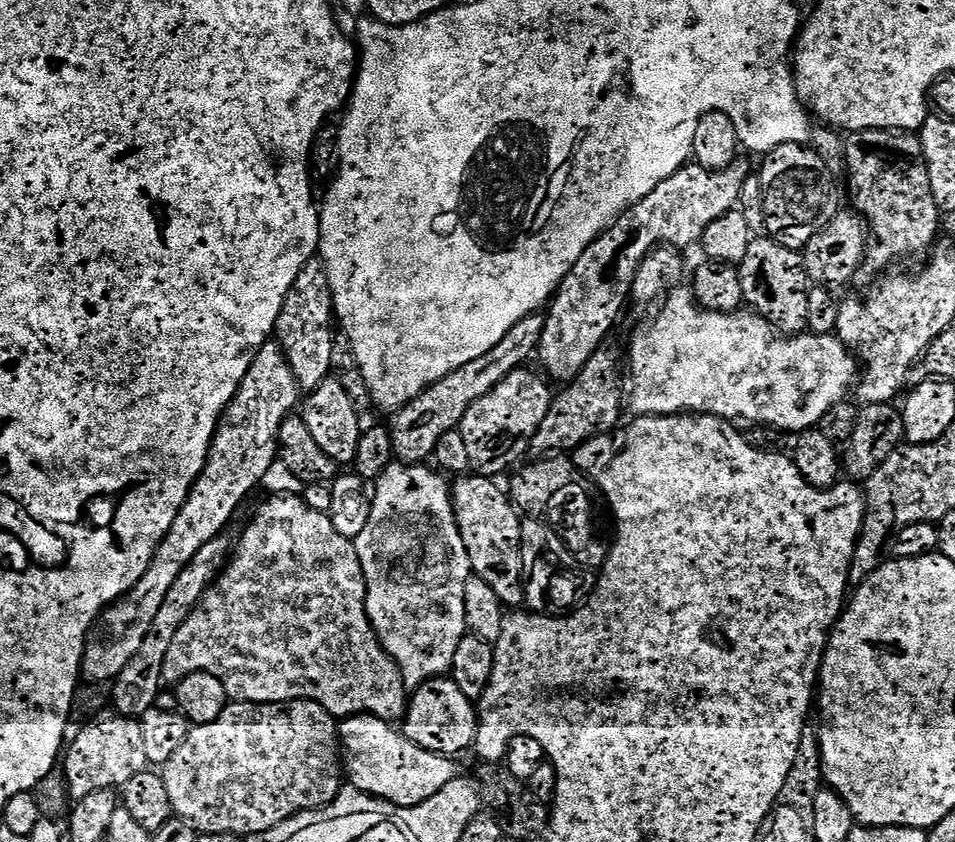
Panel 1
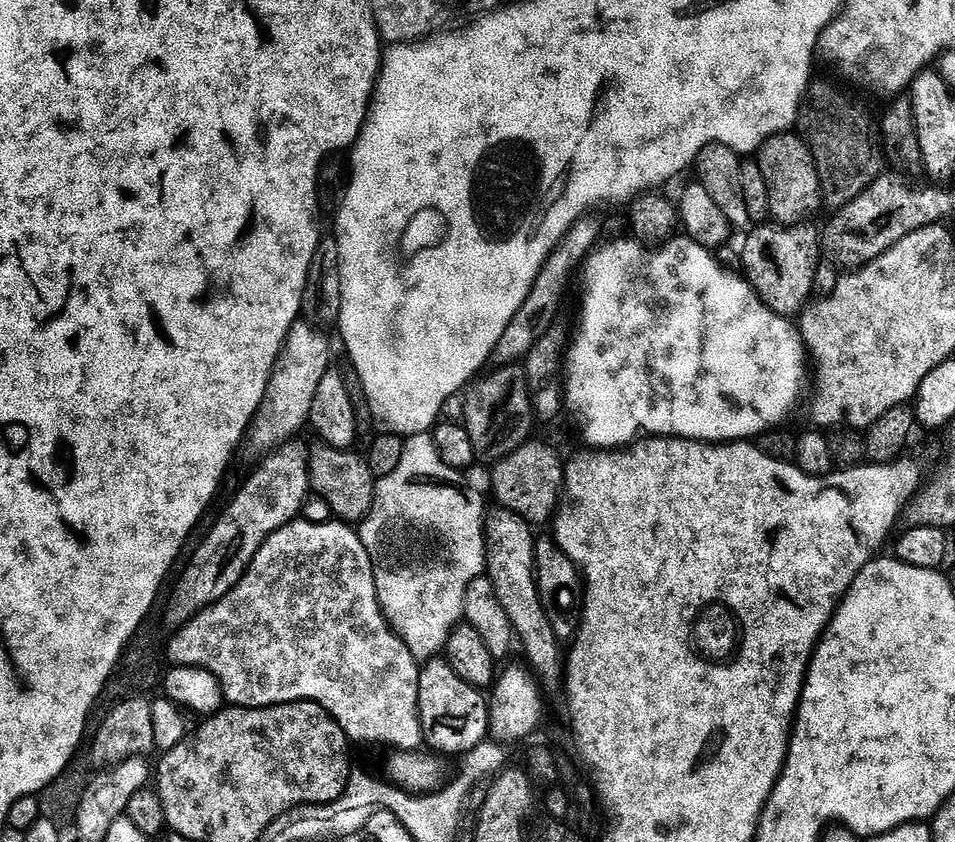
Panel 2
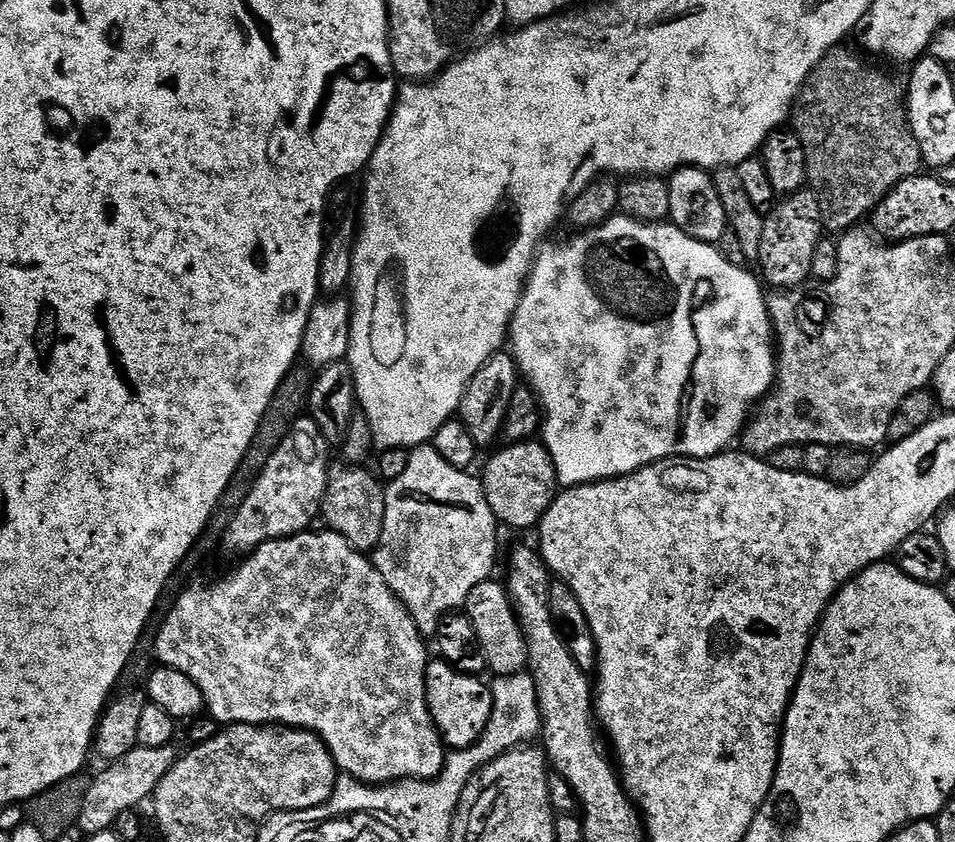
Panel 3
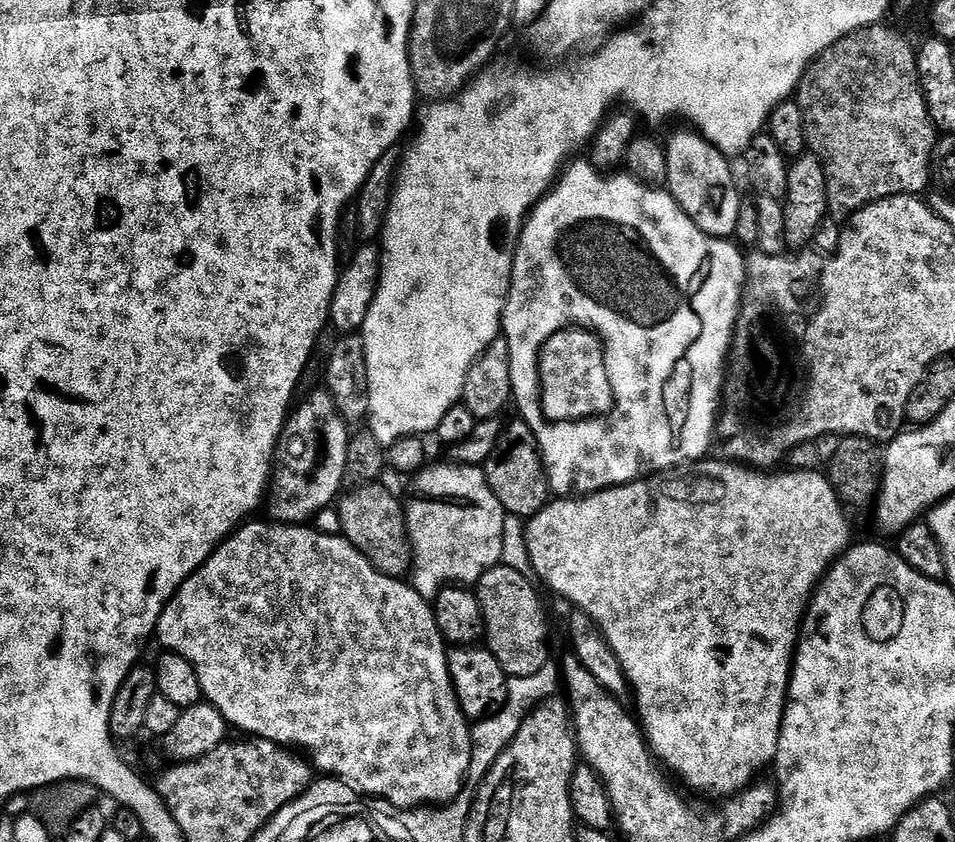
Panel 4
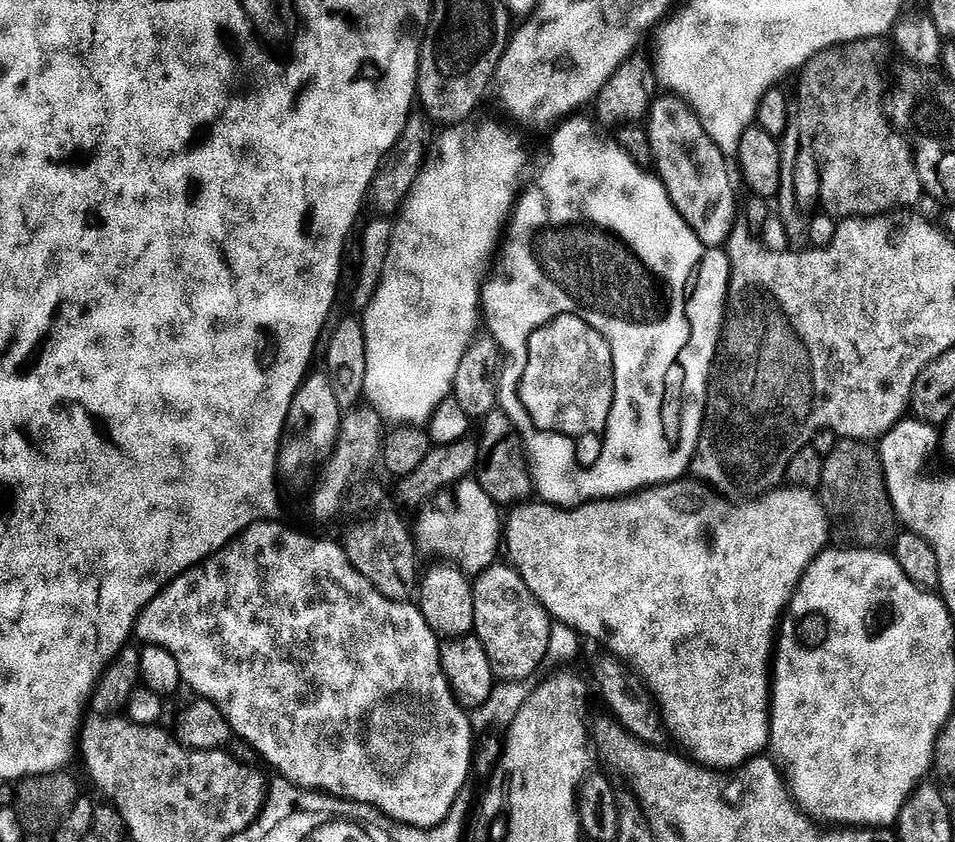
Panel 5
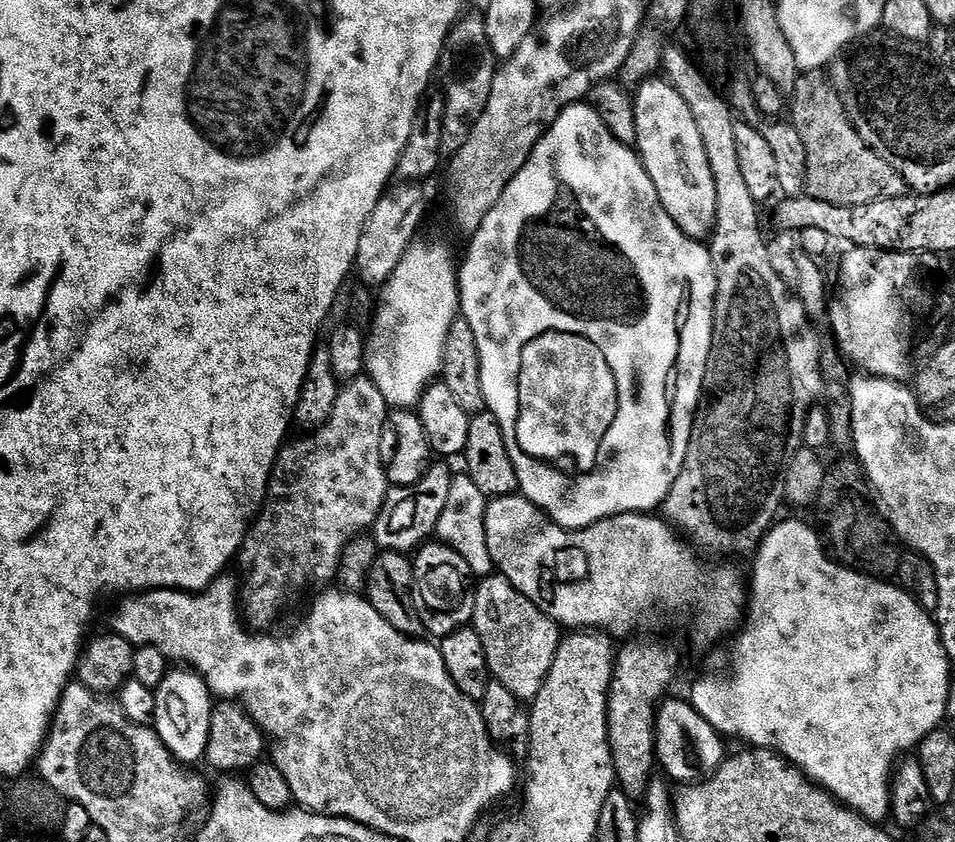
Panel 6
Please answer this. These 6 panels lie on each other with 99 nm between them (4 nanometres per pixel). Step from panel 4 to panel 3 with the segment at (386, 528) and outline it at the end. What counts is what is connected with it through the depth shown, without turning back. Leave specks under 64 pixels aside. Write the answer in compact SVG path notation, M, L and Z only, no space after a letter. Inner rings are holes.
M340 462L336 468L329 467L328 485L324 495L322 520L327 527L339 536L351 538L352 546L358 552L371 553L372 549L380 543L382 522L384 521L384 489L383 483L379 484L364 466L349 466Z

